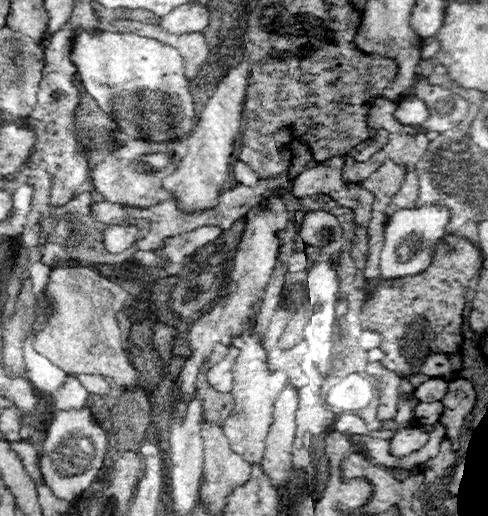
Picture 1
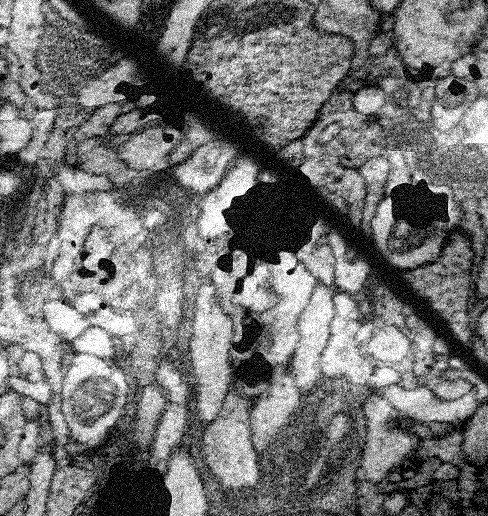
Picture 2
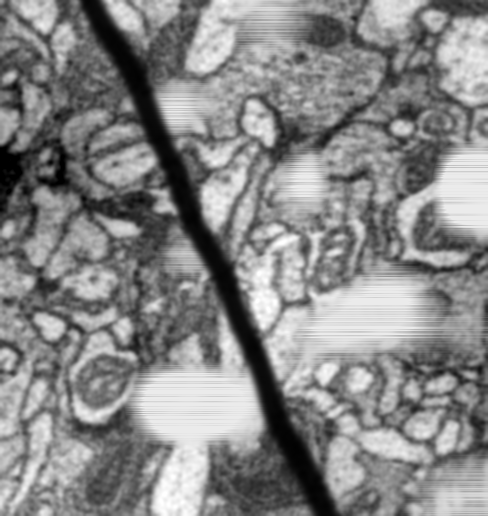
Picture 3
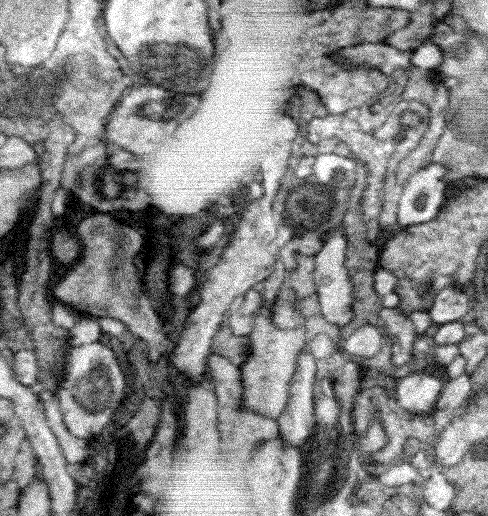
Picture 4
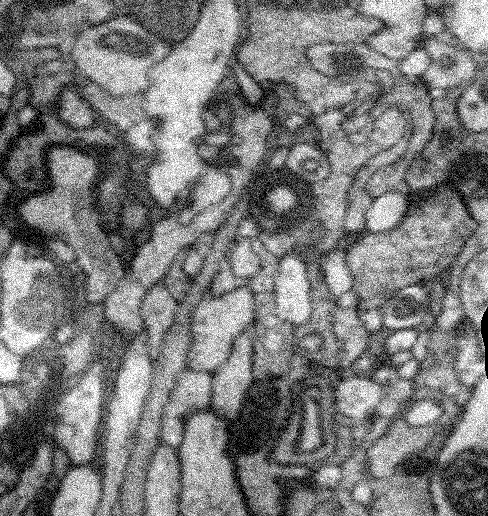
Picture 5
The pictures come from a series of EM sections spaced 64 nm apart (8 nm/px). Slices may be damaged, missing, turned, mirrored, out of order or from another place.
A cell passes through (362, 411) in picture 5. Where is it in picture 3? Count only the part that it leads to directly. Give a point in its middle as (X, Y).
(424, 425)

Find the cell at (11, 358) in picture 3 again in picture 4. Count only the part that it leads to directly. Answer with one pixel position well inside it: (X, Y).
(23, 361)

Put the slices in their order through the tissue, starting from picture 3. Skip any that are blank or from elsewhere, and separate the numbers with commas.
3, 2, 1, 4, 5

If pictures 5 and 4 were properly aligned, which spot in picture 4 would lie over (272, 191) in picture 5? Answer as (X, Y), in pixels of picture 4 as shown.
(302, 201)

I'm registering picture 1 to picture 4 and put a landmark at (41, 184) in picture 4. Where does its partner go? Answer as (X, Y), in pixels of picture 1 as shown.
(22, 241)

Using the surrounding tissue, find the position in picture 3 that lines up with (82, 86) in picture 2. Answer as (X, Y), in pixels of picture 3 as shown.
(117, 94)

